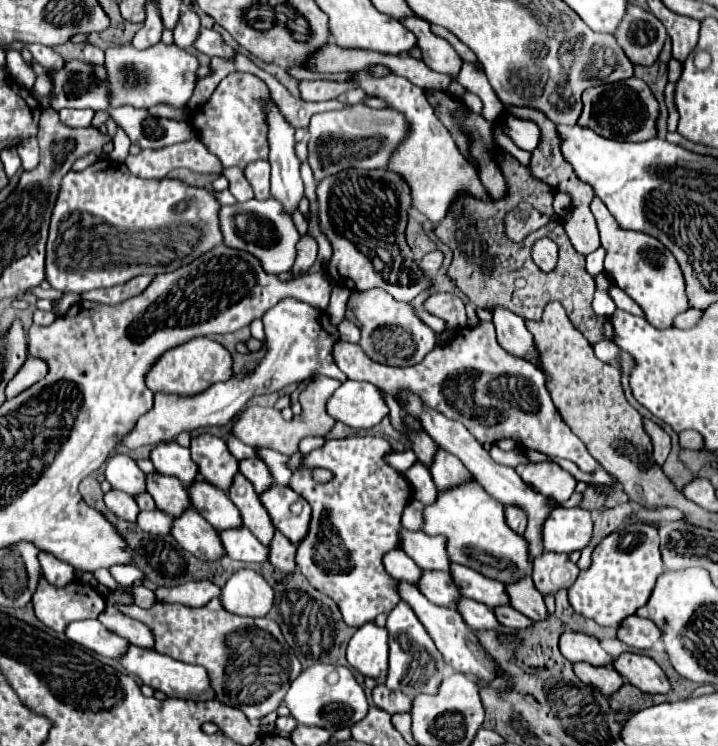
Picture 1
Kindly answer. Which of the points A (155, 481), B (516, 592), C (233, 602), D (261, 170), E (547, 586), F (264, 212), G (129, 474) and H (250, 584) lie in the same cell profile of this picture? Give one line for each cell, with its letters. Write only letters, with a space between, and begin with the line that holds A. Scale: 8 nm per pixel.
A
B
C H
D
E
F
G

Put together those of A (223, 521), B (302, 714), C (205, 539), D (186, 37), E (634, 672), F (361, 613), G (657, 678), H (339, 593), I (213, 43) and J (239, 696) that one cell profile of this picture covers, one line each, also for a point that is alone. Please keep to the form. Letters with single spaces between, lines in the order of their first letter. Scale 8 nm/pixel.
A
B
C
D
E G
F H
I
J

